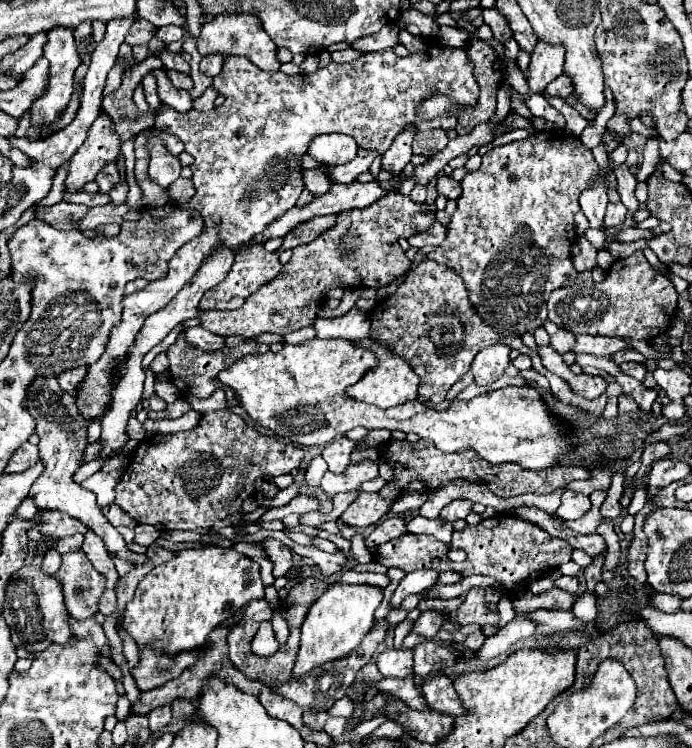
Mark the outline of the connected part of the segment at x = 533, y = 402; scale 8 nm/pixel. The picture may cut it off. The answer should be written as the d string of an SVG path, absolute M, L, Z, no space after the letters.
M313 338L299 346L285 344L277 354L243 356L219 374L219 382L235 392L241 408L253 422L291 440L295 446L327 444L357 426L389 432L403 430L431 440L443 452L475 450L491 464L513 462L523 470L537 472L559 466L575 446L569 440L567 424L549 412L541 390L527 384L505 386L471 400L455 400L441 412L423 406L419 400L387 410L351 400L345 388L363 378L363 374L377 364L375 360L371 350L357 348L349 340Z

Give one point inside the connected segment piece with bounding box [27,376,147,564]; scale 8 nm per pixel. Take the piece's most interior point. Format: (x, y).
(62, 433)

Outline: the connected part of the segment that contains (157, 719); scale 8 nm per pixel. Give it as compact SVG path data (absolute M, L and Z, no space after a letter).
M161 706L161 708L155 708L151 714L149 714L149 728L151 732L157 732L161 728L165 728L167 724L171 722L171 706Z

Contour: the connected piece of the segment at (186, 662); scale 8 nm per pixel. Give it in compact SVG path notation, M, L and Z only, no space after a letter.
M151 646L139 648L139 664L131 670L131 676L139 688L153 690L155 686L163 686L171 678L177 678L187 666L191 666L205 650L191 650L183 654L175 654L175 658L167 658L167 654L155 654Z

